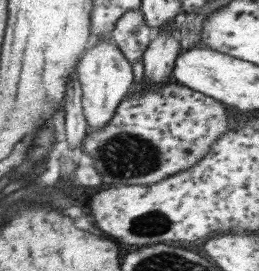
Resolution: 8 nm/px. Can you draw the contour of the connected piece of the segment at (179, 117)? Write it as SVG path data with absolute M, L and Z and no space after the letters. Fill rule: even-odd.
M177 82L161 87L144 86L121 103L107 128L87 135L83 150L103 174L105 184L147 185L193 168L228 130L229 113L213 97Z

